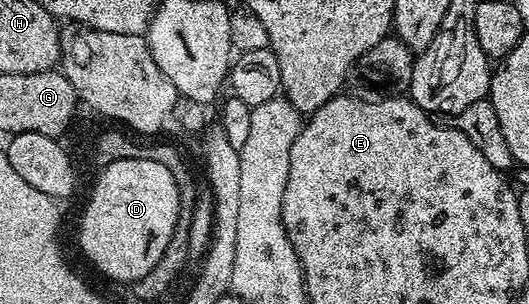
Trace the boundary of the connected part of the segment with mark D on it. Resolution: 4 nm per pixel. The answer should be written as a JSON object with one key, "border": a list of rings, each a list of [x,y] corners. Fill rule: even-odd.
{"border":[[[116,159],[97,170],[94,190],[78,225],[82,253],[114,281],[139,281],[168,249],[180,211],[180,195],[172,171],[156,159]]]}

